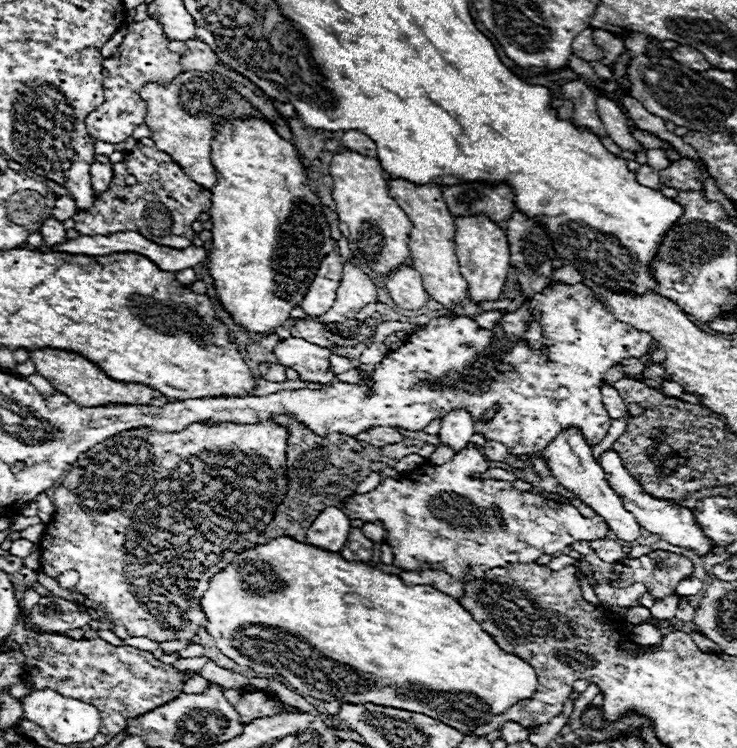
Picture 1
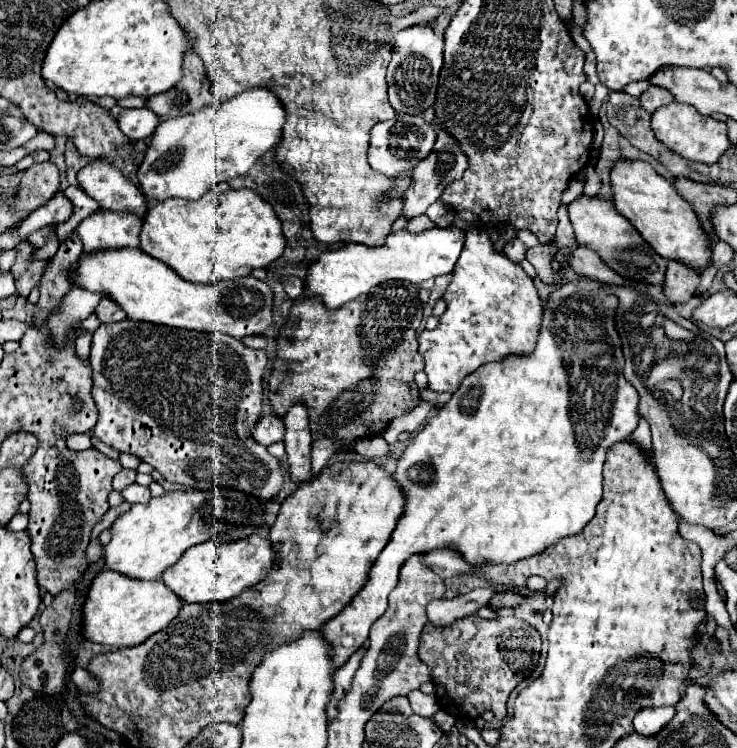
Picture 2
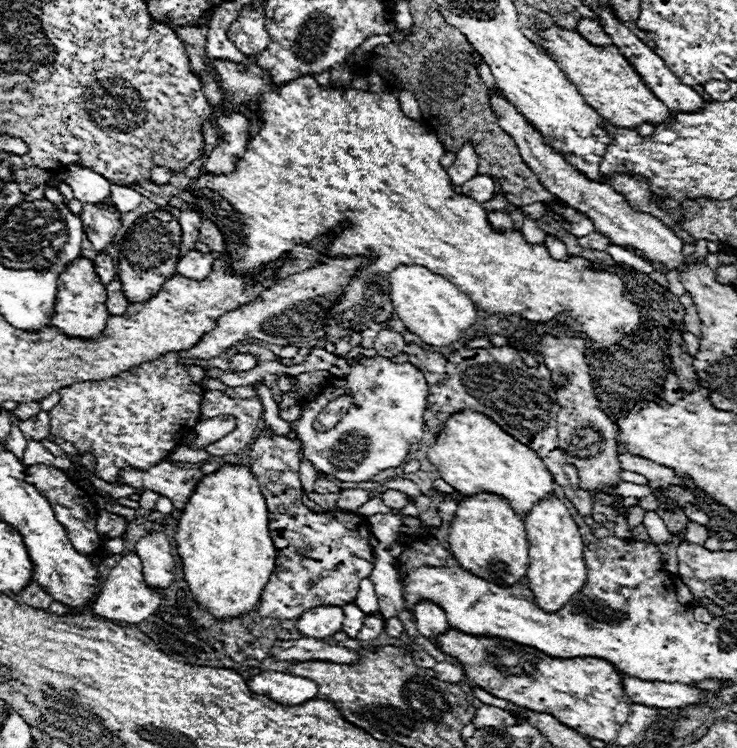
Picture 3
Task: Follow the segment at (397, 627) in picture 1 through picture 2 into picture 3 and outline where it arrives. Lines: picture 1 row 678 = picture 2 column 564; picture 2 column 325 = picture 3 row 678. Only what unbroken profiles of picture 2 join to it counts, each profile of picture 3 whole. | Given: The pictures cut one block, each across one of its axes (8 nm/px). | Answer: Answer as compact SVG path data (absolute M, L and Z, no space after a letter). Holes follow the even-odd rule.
M624 676L624 690L628 698L632 698L632 702L650 708L680 710L680 708L698 706L702 702L698 688L678 682L646 682L640 678Z

